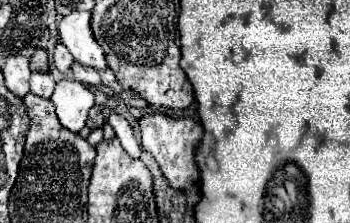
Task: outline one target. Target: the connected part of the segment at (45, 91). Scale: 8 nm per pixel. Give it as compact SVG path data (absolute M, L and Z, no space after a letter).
M33 72L29 82L31 82L31 92L33 92L33 94L37 94L37 96L41 96L41 98L49 98L49 96L53 94L55 82L51 80L49 74L45 74L45 72Z

